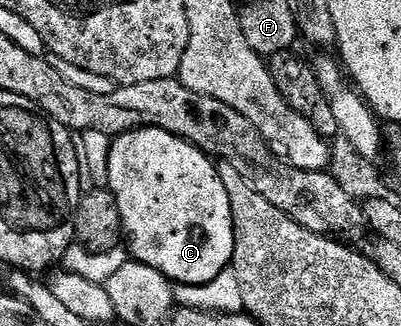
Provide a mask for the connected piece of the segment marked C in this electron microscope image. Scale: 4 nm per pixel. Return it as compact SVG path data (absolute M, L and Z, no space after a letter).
M145 126L111 141L108 180L109 193L113 194L120 212L124 242L133 261L156 268L156 272L179 286L206 285L233 263L232 204L228 204L228 192L224 192L224 180L220 180L217 165L203 150L197 150L172 132Z

